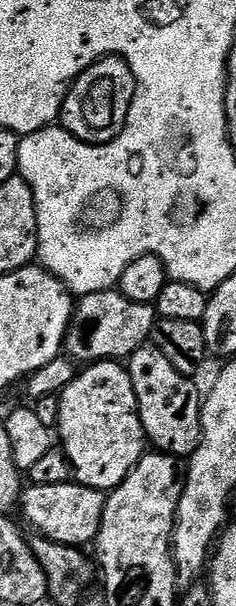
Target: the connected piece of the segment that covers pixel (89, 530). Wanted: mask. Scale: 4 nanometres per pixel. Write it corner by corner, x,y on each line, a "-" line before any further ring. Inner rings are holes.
73,480
68,483
56,483
56,487
40,487
27,484
22,490
20,513
41,536
49,541
76,545
79,547
93,546
98,539
100,523
104,519
104,507
107,494
100,489
80,485

